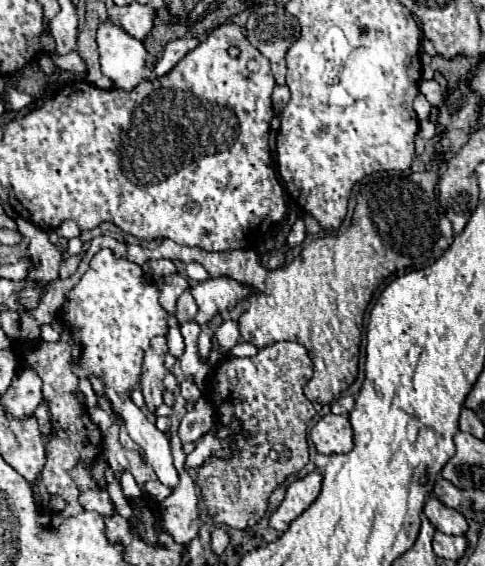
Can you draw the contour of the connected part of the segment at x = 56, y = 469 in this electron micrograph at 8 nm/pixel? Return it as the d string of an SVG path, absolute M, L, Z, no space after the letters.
M16 340L16 356L18 356L18 368L30 368L38 372L42 378L42 394L44 400L50 408L50 422L52 422L52 432L42 434L44 448L46 448L46 466L42 470L42 484L46 486L46 492L50 496L62 496L66 500L64 510L60 510L62 518L70 518L80 514L84 508L78 502L80 490L76 482L70 476L70 470L78 466L80 462L92 464L96 458L102 454L102 434L100 428L90 420L86 406L84 406L84 396L78 388L78 380L74 372L70 370L70 358L72 358L72 348L68 342L44 342L44 340L32 340L32 342L22 342Z

